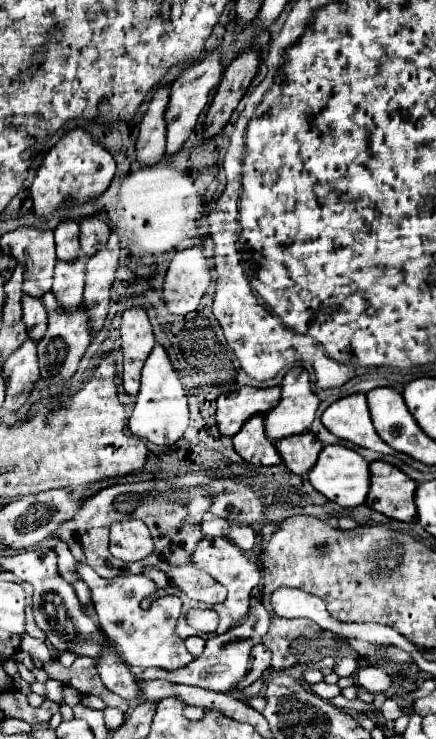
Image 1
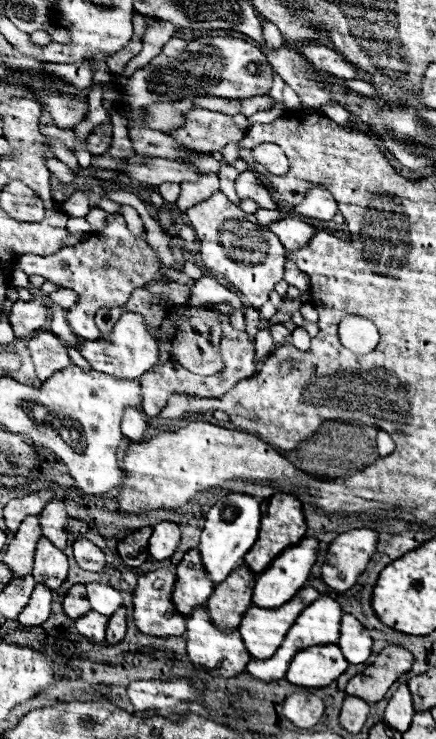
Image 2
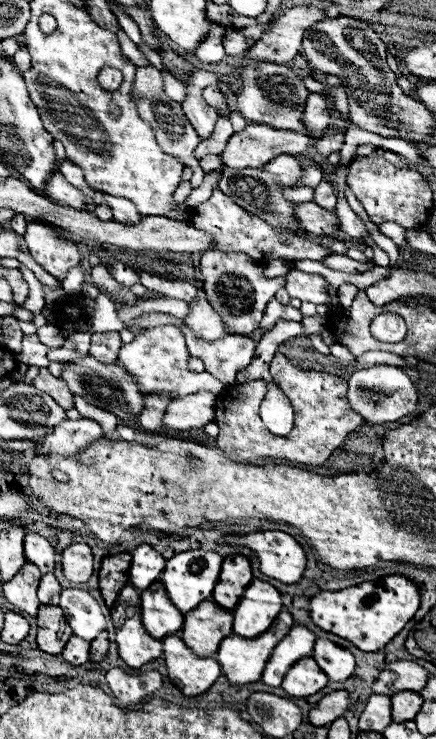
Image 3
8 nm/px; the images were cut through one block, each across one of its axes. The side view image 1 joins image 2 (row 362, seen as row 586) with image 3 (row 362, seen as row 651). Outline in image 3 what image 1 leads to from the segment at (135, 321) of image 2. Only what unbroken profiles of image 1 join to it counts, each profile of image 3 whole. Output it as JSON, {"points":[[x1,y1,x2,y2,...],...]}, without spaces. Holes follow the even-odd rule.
{"points":[[156,326,148,328,146,332,138,334,130,344,122,344,118,352,118,366,122,366,136,384,144,386,144,392,148,394,194,394,200,391,220,394,224,390,224,384,210,373,188,372,188,358,190,354,186,348,186,338,176,326]]}

